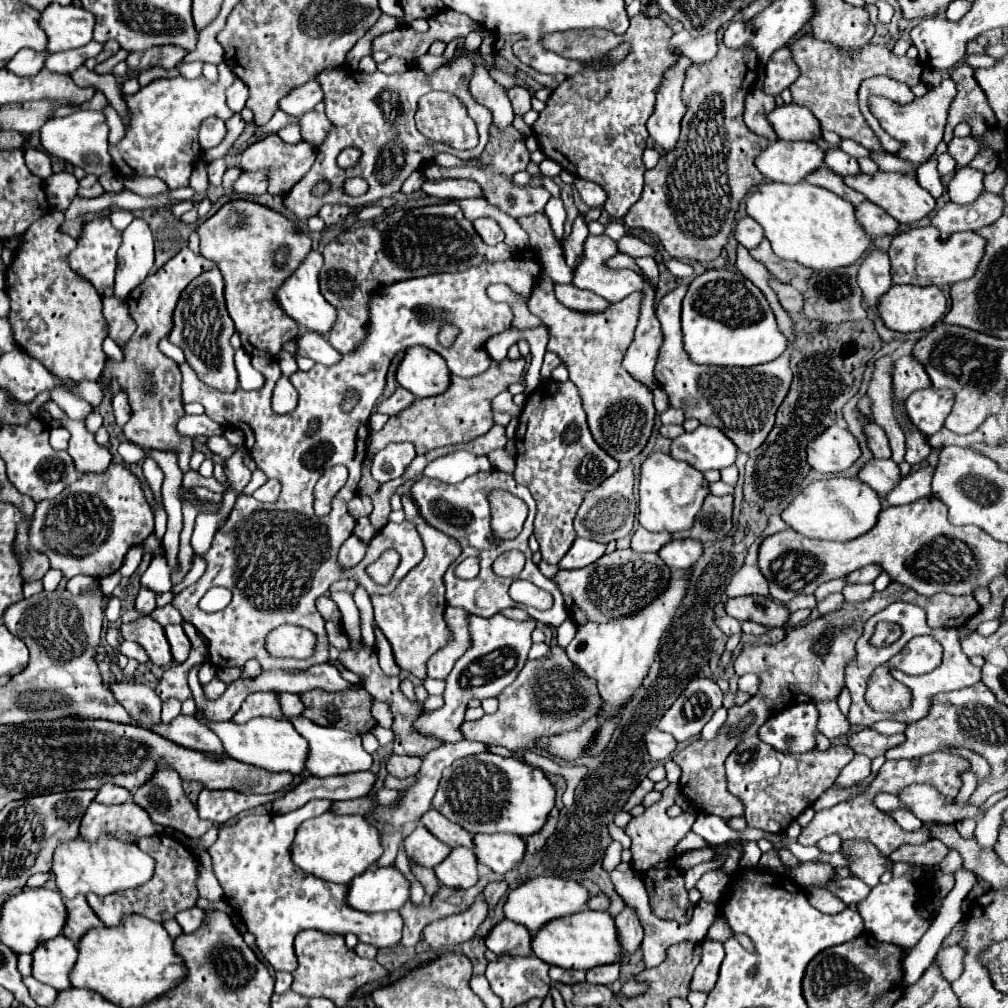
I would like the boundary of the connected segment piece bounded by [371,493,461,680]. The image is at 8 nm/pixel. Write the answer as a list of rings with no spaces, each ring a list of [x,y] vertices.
[[[409,493],[402,495],[401,500],[406,518],[416,525],[419,536],[423,538],[425,558],[401,580],[397,590],[393,590],[387,596],[371,596],[371,602],[373,602],[373,610],[375,610],[375,622],[381,628],[381,632],[385,634],[385,638],[389,640],[399,668],[411,672],[419,680],[425,680],[427,660],[439,648],[443,648],[451,636],[449,626],[443,620],[443,612],[447,606],[443,574],[459,558],[461,546],[451,536],[445,536],[443,532],[439,532],[437,528],[433,528],[433,526],[425,524],[425,520],[421,520],[417,505]]]

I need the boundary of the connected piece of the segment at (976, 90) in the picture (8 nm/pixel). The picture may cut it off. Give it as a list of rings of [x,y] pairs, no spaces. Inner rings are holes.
[[[962,64],[952,70],[951,78],[956,83],[957,94],[949,106],[943,141],[946,144],[951,142],[953,128],[959,122],[967,122],[973,128],[973,136],[983,136],[987,130],[993,130],[997,126],[997,120],[975,80],[975,69],[969,64]]]

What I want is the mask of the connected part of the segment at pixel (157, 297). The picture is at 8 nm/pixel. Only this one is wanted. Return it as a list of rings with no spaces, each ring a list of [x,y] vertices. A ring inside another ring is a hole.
[[[183,248],[173,260],[165,264],[165,268],[157,270],[155,274],[149,274],[145,282],[133,292],[133,302],[137,308],[129,308],[133,320],[137,322],[137,330],[123,348],[125,360],[123,362],[113,362],[107,360],[103,376],[107,380],[117,380],[121,389],[129,394],[129,404],[133,408],[133,414],[125,426],[123,432],[129,442],[145,446],[149,450],[159,448],[159,450],[177,450],[179,452],[179,468],[183,472],[189,472],[189,460],[193,456],[193,442],[191,438],[179,436],[175,424],[177,420],[185,414],[183,412],[183,402],[181,402],[181,380],[182,375],[179,366],[161,350],[157,348],[157,342],[165,338],[173,326],[173,310],[179,300],[179,294],[185,290],[185,286],[197,278],[199,274],[217,268],[211,260],[205,260],[203,256],[191,252],[189,248]],[[153,379],[153,387],[147,392],[145,388],[146,380]]]

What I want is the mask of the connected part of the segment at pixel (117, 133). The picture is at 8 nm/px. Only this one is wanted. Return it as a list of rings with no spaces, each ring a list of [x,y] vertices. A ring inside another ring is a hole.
[[[105,106],[103,108],[103,114],[105,114],[106,122],[109,126],[108,141],[110,144],[117,144],[123,136],[125,136],[125,128],[123,128],[123,122],[119,118],[119,114],[111,108],[111,106]]]

